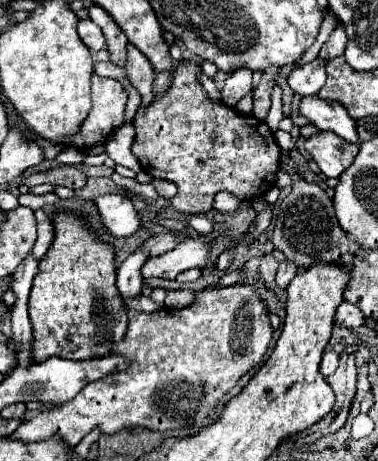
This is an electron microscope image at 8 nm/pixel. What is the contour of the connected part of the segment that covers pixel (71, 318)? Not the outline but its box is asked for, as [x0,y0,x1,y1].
[29,214,127,362]

